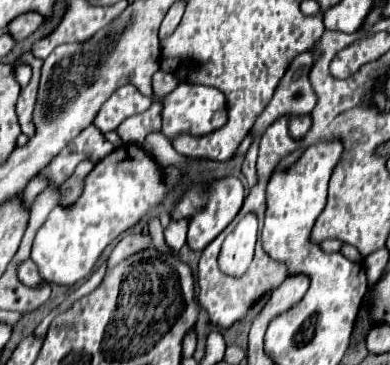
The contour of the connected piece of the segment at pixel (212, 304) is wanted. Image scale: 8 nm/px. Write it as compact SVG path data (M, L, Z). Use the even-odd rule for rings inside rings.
M235 223L227 225L227 229L213 239L213 243L209 243L209 247L205 247L201 261L199 261L199 273L197 273L197 283L199 283L199 305L209 313L209 319L213 325L217 327L231 327L235 321L239 321L245 311L249 309L249 305L253 301L257 301L263 293L279 287L283 283L283 279L287 277L287 269L285 265L281 265L281 261L273 261L265 249L262 247L261 240L258 239L255 248L255 257L247 269L247 273L243 273L241 277L229 277L225 275L219 265L217 265L217 255L221 249L223 239L231 233L231 229L235 227Z

